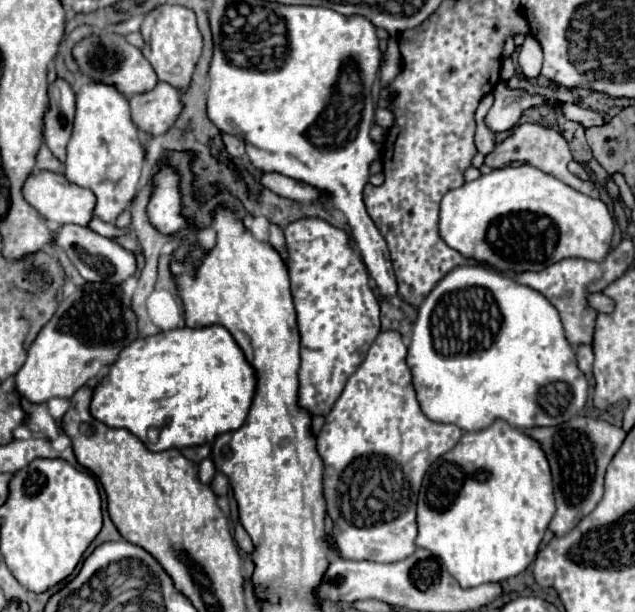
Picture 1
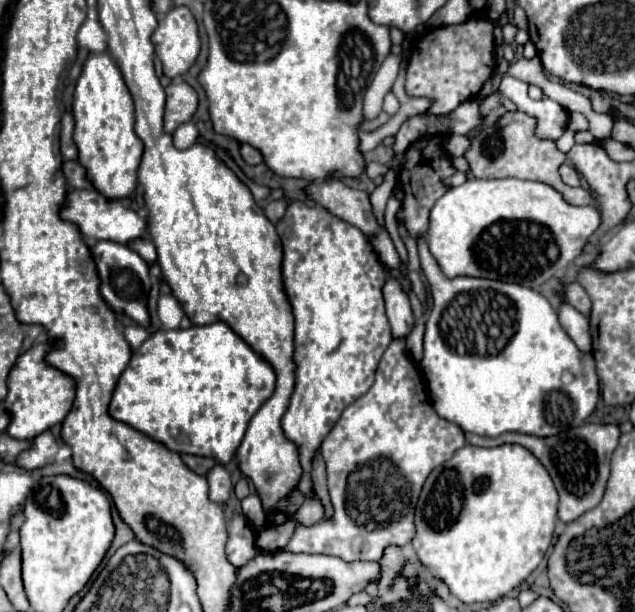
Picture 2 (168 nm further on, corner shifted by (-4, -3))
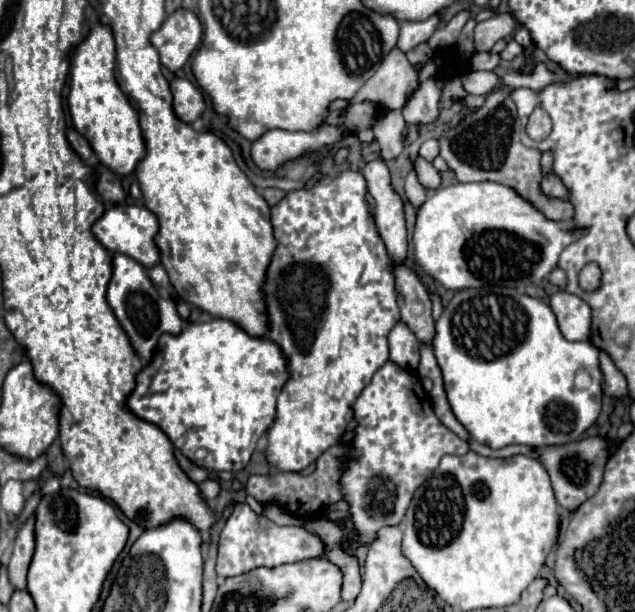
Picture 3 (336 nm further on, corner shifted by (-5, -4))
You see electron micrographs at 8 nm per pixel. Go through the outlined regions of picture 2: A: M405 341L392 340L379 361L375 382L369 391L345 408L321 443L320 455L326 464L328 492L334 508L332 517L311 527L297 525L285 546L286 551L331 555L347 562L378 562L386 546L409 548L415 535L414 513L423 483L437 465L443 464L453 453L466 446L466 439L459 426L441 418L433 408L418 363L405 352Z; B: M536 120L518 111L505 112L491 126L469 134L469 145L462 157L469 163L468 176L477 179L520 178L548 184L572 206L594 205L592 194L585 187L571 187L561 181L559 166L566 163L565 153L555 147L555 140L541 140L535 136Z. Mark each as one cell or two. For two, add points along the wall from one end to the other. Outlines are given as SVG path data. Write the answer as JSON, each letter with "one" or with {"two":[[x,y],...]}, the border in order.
{"A":"one","B":"one"}

